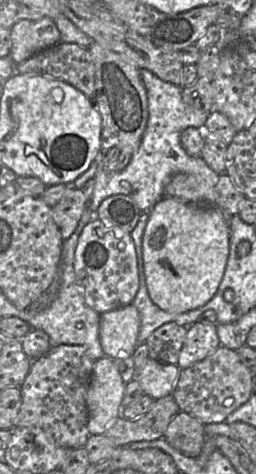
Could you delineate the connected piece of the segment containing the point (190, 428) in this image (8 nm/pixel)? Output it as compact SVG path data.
M180 411L169 422L164 438L180 453L197 457L208 436L201 421Z

